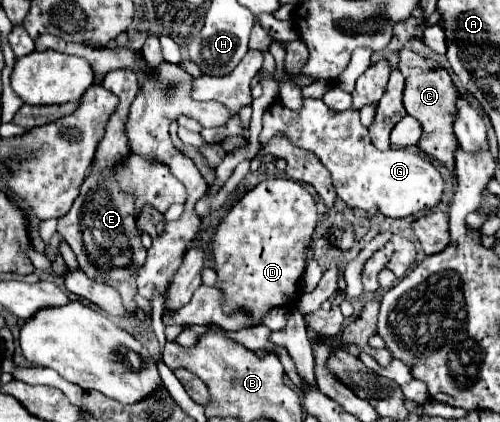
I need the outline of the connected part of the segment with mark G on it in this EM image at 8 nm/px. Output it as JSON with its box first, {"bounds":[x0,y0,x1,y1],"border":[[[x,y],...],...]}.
{"bounds":[260,97,444,219],"border":[[[304,97],[302,109],[290,111],[276,99],[264,113],[260,143],[266,147],[276,135],[286,135],[292,145],[312,151],[330,171],[338,197],[354,209],[370,211],[376,207],[388,217],[402,219],[434,209],[442,201],[444,179],[432,161],[408,149],[376,149],[368,137],[368,129],[360,123],[354,109],[338,113],[326,107],[322,99]]]}

